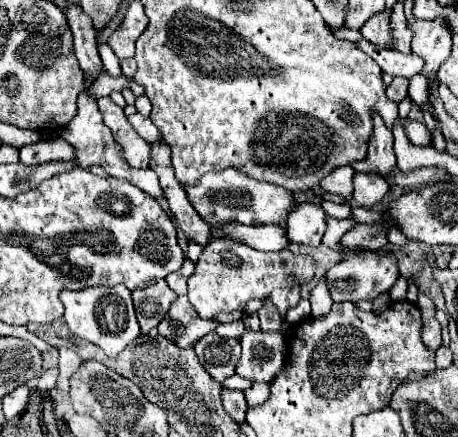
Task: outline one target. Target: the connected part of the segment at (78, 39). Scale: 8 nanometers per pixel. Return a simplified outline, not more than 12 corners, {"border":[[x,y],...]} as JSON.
{"border":[[68,5],[74,53],[84,75],[98,79],[104,67],[96,31],[80,5]]}

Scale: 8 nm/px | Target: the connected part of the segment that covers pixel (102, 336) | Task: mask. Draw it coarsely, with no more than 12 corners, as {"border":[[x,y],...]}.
{"border":[[128,287],[64,289],[64,321],[110,357],[140,335]]}

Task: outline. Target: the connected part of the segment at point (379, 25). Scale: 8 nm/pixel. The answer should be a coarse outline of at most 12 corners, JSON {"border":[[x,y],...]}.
{"border":[[382,11],[364,23],[362,37],[374,45],[390,49],[388,19]]}

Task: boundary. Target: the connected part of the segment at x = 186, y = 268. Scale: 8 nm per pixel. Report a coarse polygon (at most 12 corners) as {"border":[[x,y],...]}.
{"border":[[186,259],[178,271],[166,277],[168,287],[186,295],[186,279],[194,263]]}

